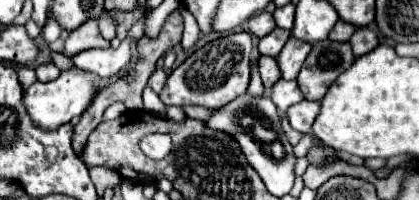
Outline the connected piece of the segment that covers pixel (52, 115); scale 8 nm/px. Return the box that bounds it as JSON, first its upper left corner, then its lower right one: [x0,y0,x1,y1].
[23,70,119,130]

